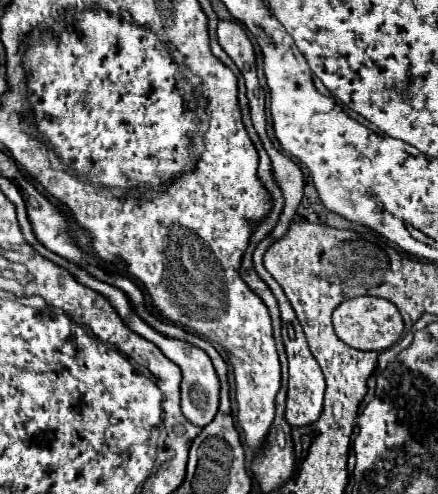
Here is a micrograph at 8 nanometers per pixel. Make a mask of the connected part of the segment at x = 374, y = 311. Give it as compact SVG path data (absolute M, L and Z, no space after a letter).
M362 296L342 302L332 314L332 323L338 338L348 346L358 350L376 350L376 352L390 348L404 330L404 322L398 308L392 302L376 296Z

